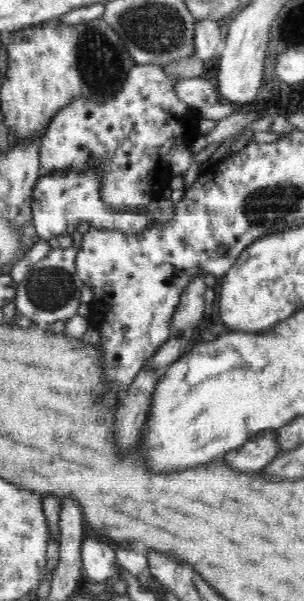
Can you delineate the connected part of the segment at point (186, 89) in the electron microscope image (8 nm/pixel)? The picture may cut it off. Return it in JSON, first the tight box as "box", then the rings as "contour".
{"box":[177,75,223,109],"contour":[[[204,75],[182,79],[177,85],[177,94],[183,102],[197,109],[211,107],[223,101],[218,90],[204,78]]]}

